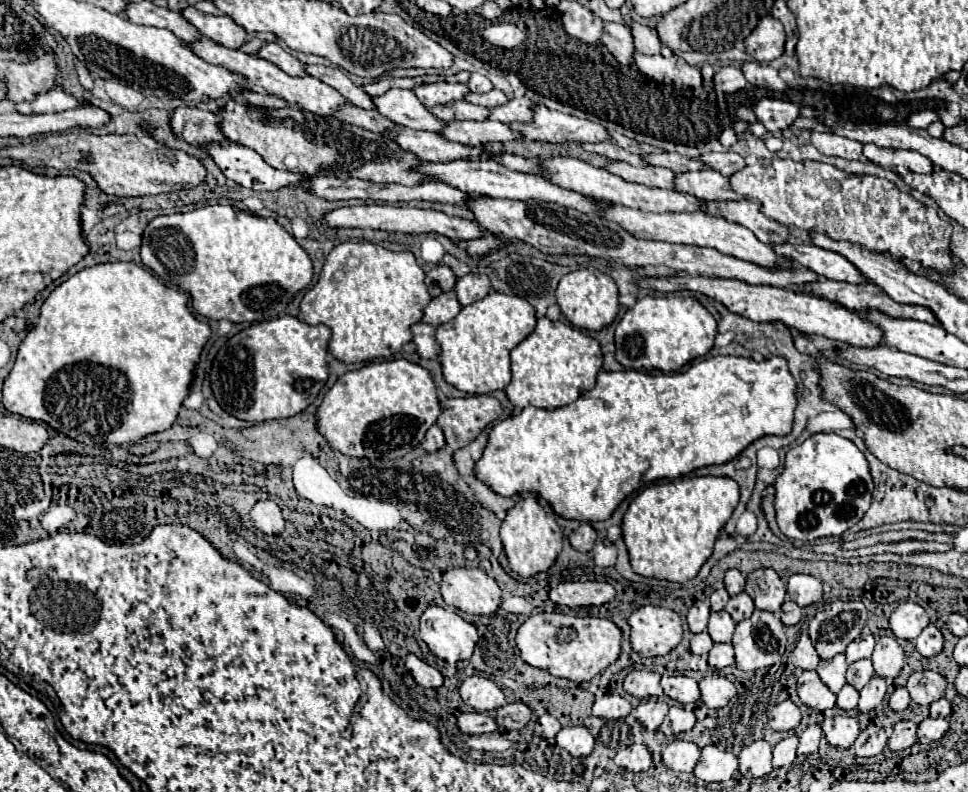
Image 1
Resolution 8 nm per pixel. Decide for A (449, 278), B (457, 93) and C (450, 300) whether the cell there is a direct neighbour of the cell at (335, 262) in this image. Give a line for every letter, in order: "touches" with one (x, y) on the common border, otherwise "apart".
A: touches (426, 285)
B: apart
C: touches (424, 308)

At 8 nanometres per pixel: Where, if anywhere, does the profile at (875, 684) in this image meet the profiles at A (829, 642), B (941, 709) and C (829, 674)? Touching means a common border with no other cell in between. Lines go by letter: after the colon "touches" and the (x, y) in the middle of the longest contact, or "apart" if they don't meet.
A: apart
B: apart
C: apart

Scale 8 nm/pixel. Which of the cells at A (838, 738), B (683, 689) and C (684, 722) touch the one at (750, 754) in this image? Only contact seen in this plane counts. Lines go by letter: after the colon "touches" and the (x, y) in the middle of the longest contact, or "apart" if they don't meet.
A: apart
B: apart
C: apart

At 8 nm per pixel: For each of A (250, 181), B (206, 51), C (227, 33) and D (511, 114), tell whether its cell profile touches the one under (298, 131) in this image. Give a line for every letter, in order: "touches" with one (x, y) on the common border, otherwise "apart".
A: touches (263, 158)
B: touches (309, 111)
C: apart
D: apart

